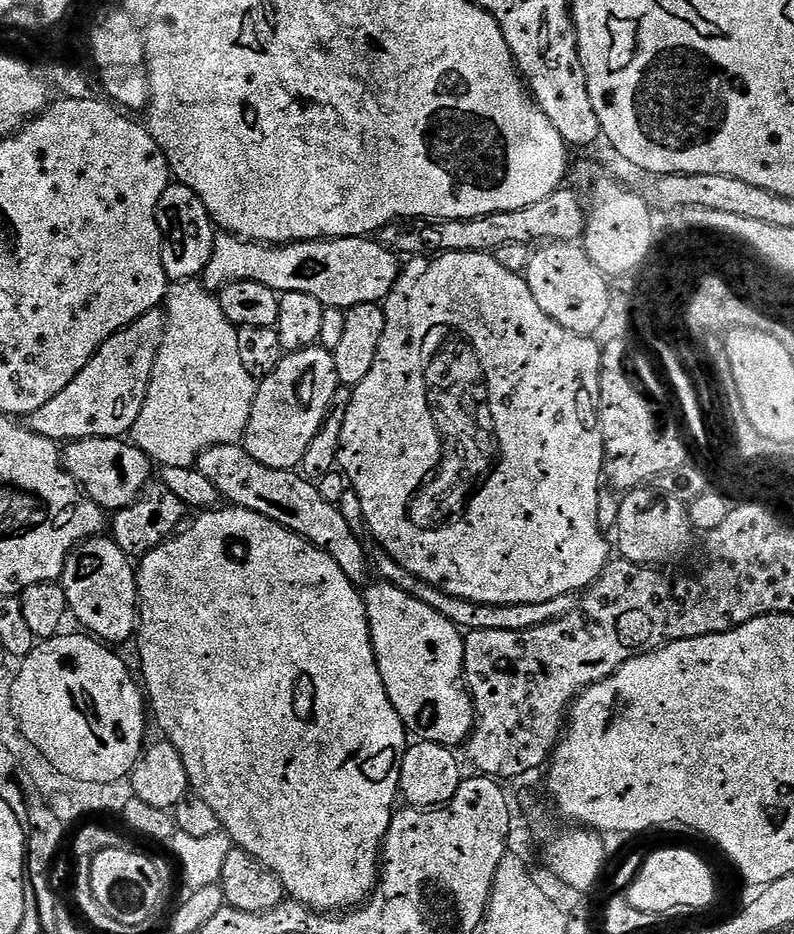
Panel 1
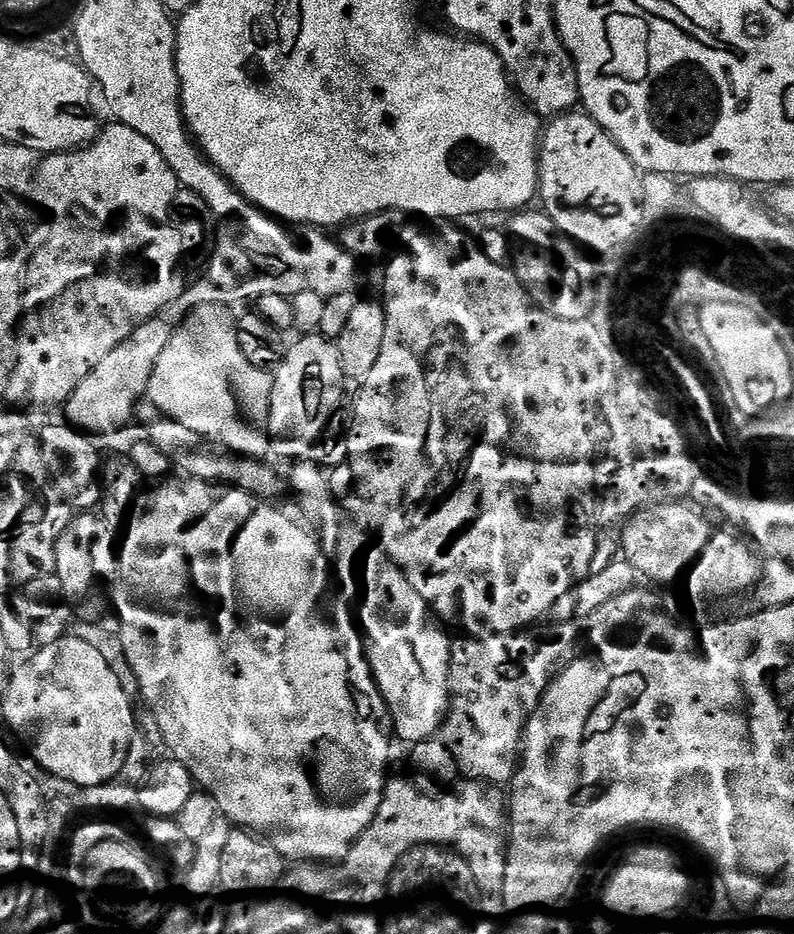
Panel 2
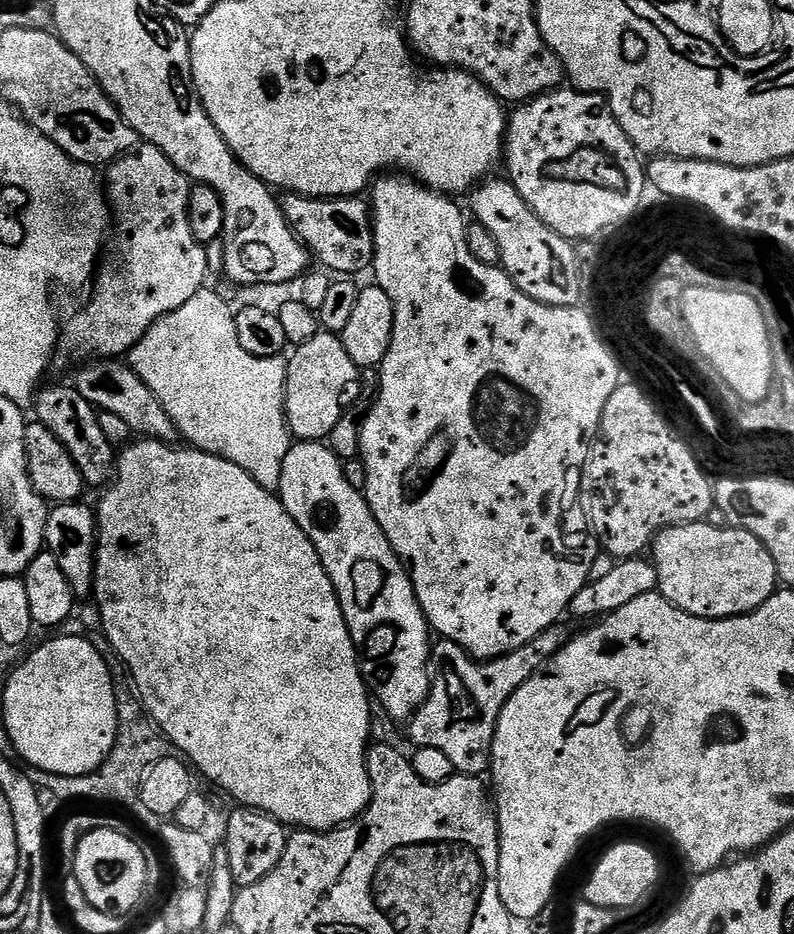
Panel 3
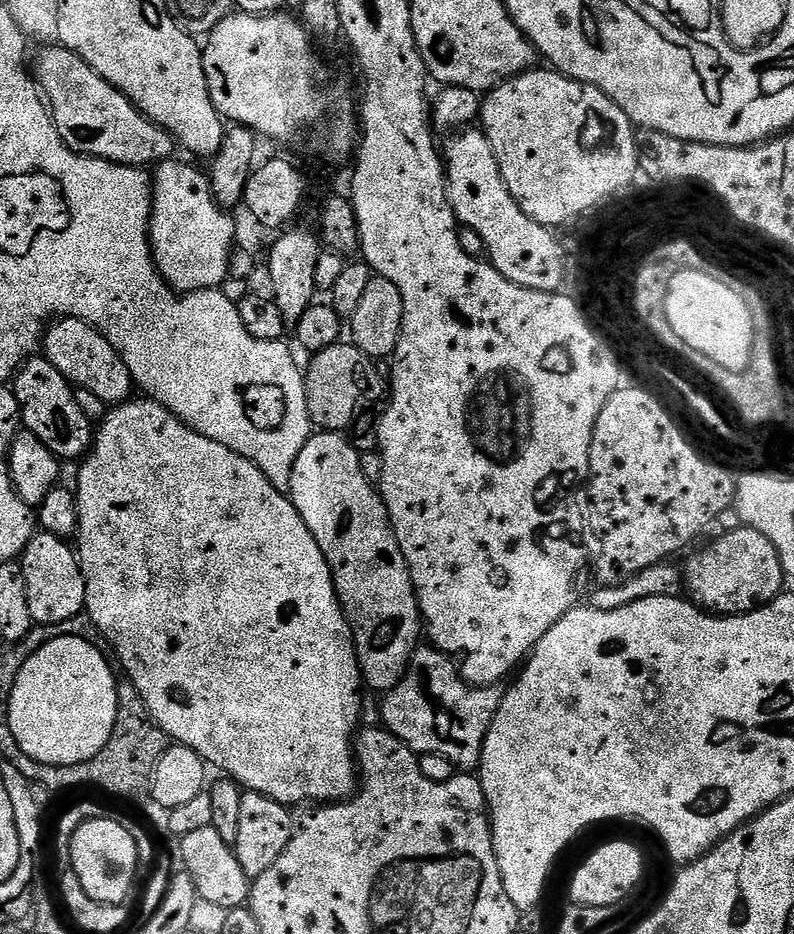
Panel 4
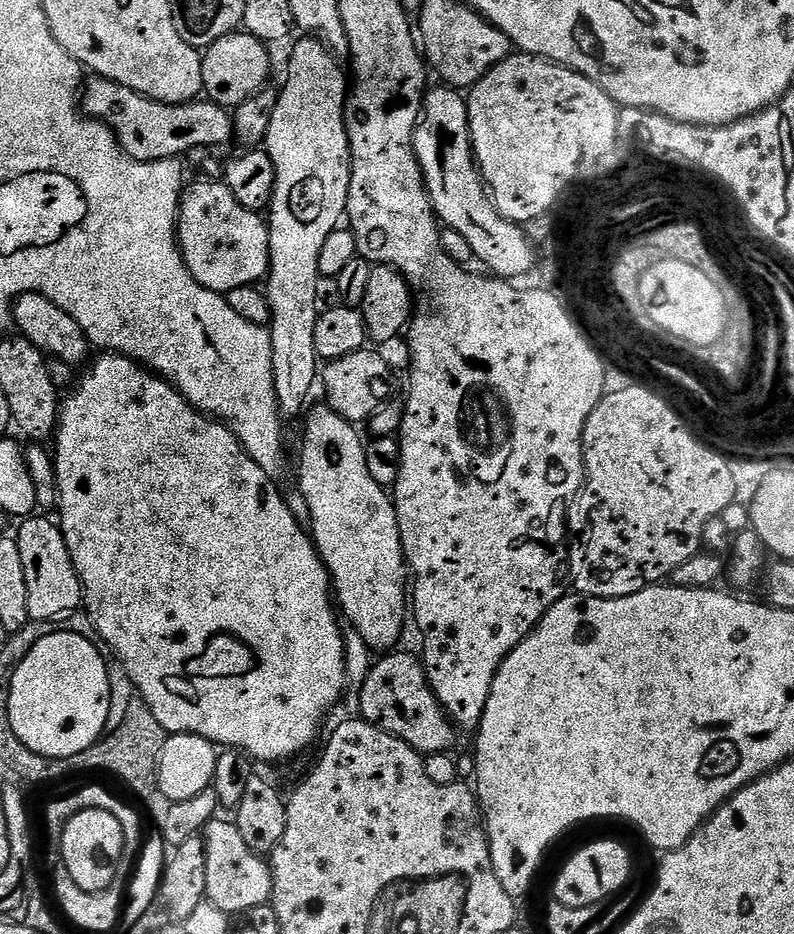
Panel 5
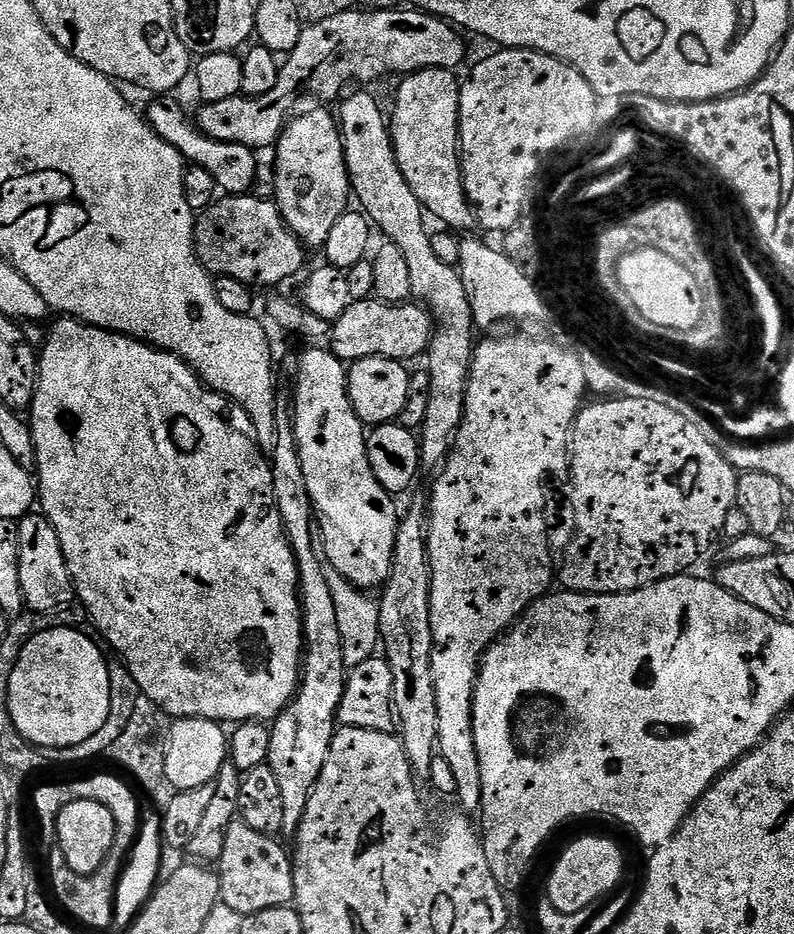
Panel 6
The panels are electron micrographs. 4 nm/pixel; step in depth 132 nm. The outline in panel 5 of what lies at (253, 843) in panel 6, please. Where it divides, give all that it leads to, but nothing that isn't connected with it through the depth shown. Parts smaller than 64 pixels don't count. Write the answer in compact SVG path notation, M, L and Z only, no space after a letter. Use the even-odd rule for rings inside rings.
M217 818L204 828L202 837L206 856L206 900L229 914L265 907L272 899L272 865L246 846L238 826L231 819Z

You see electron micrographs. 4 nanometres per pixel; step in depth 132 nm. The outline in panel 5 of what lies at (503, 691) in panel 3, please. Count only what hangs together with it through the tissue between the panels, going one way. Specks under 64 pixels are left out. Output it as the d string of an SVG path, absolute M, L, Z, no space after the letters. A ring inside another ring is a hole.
M392 650L375 661L365 685L362 686L360 716L402 742L410 745L415 752L431 754L433 752L453 751L458 729L449 720L444 707L438 702L434 690L428 685L428 676L424 672L424 661L412 652Z

